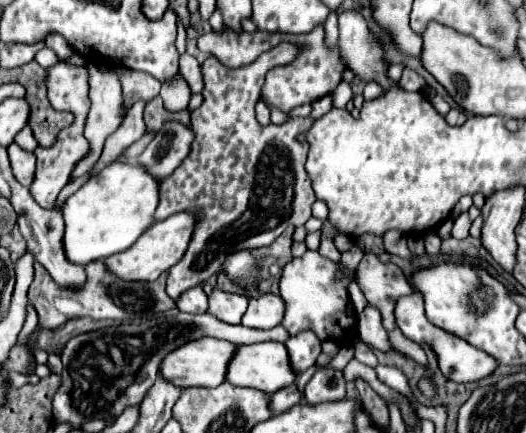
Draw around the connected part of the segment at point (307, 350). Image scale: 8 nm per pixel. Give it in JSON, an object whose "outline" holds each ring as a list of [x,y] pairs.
{"outline":[[[305,330],[297,336],[291,336],[285,342],[285,346],[287,346],[287,352],[289,352],[289,364],[291,364],[291,368],[297,376],[303,374],[309,366],[313,366],[317,356],[321,354],[321,342],[309,330]]]}

